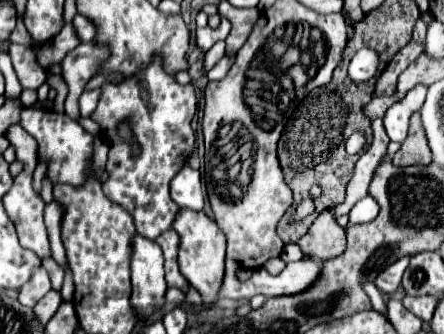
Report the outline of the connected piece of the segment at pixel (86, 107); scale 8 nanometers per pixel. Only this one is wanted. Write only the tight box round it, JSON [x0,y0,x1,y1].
[80,87,102,117]

